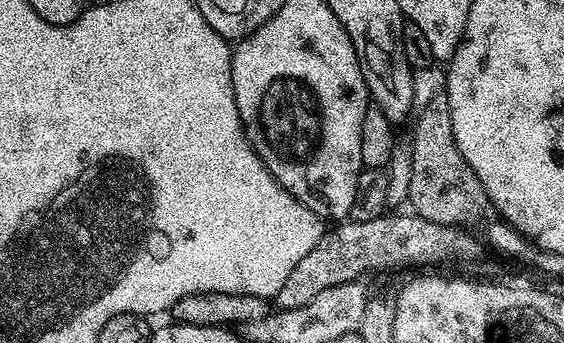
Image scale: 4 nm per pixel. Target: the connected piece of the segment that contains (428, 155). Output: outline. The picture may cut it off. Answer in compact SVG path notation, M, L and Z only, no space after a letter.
M445 92L438 93L427 105L421 106L422 114L414 125L414 146L410 153L410 201L414 204L413 212L429 221L438 221L441 225L465 227L478 221L488 210L488 198L478 181L478 176L468 167L456 139L452 135L452 115Z

